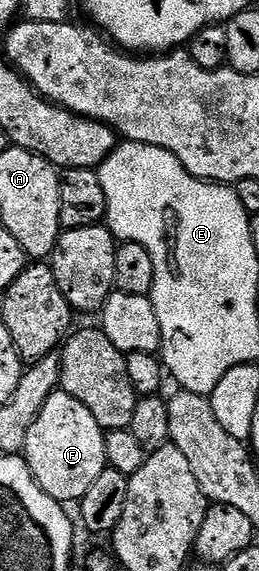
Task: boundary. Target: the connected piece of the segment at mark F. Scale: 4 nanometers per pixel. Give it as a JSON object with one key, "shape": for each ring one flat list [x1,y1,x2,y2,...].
{"shape":[[58,388,53,391,51,396,47,396,35,424,31,424,31,428,27,432,23,457,31,468,39,488,43,488,43,492,47,496,51,496,62,504,70,504,69,502,77,504,87,492,87,488,91,488,91,484,95,484,99,472,107,469,105,436,106,431,101,429,99,420,95,420,95,416,91,416,88,408,79,404,79,400,75,400,75,396]]}

